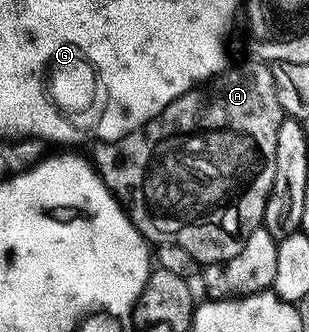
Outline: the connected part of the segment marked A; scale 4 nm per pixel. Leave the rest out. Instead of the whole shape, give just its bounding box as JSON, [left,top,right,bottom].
[90,60,285,264]

